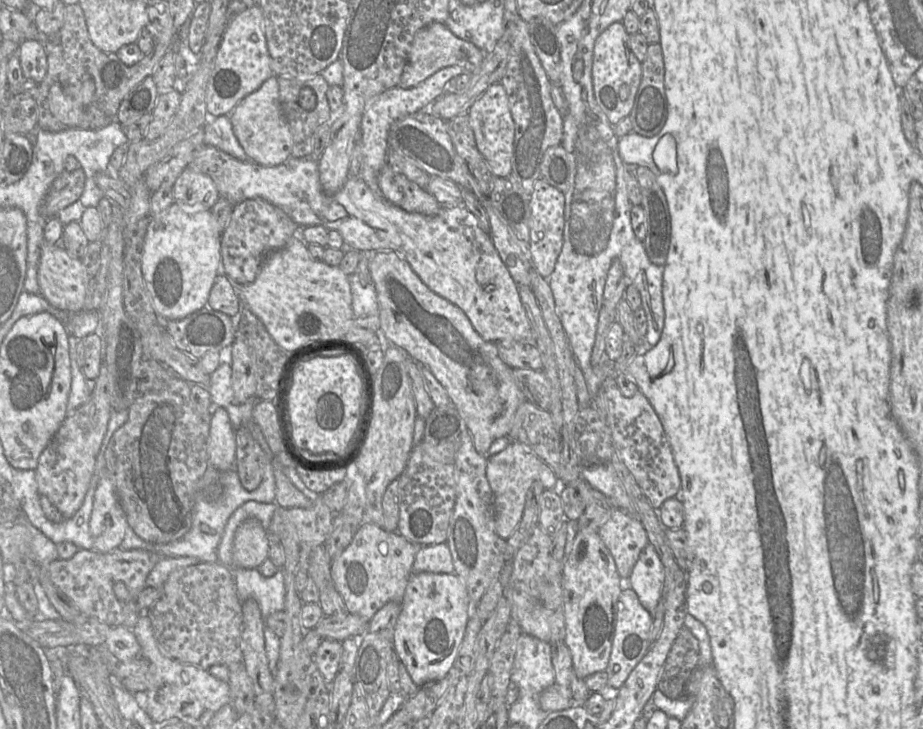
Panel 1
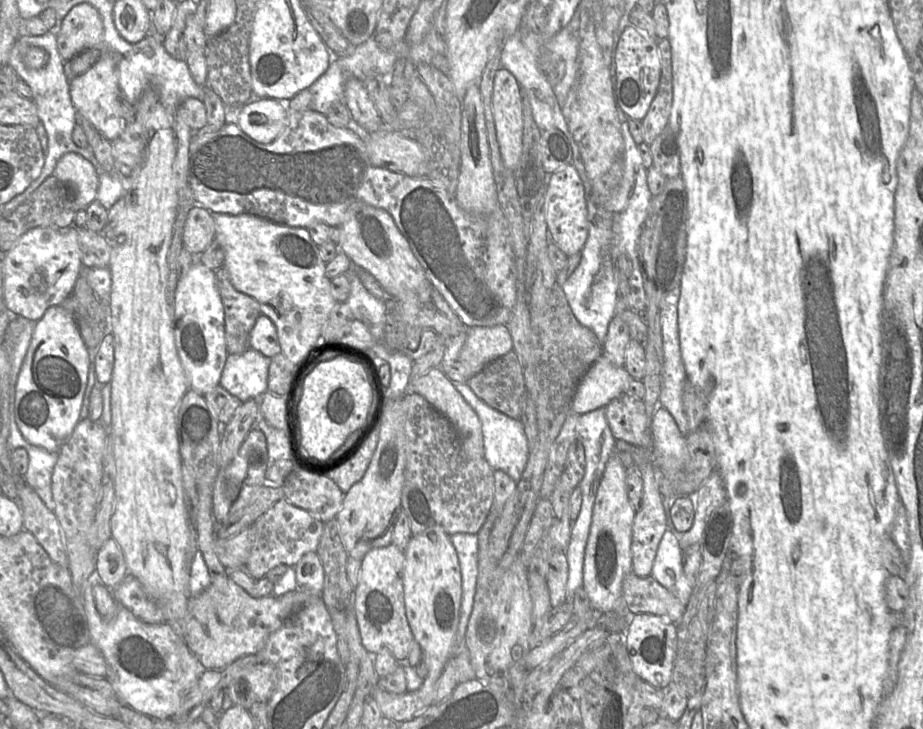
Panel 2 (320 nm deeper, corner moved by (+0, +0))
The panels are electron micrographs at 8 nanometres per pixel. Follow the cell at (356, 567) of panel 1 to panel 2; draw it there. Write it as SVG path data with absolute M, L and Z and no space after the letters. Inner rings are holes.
M391 543L370 550L361 562L358 585L354 589L354 607L362 644L369 653L388 650L400 663L406 663L414 637L404 601L405 551Z

